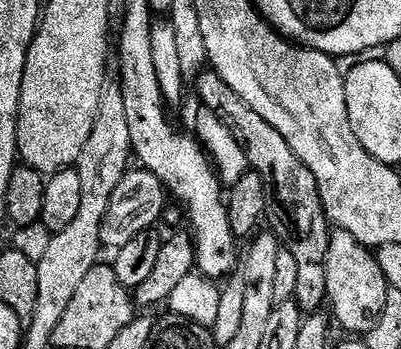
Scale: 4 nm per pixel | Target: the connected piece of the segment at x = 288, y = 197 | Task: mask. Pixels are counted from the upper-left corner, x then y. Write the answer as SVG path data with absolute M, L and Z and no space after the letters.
M206 70L195 81L200 103L209 111L213 111L225 123L227 130L234 136L249 159L249 167L258 172L269 191L268 215L273 216L272 231L284 248L291 250L299 269L292 300L301 307L302 313L322 311L326 307L327 294L327 250L331 225L323 210L323 198L319 194L319 182L315 182L315 174L307 170L307 166L297 157L295 150L287 146L287 138L266 122L262 116L255 114L223 78L212 70Z

